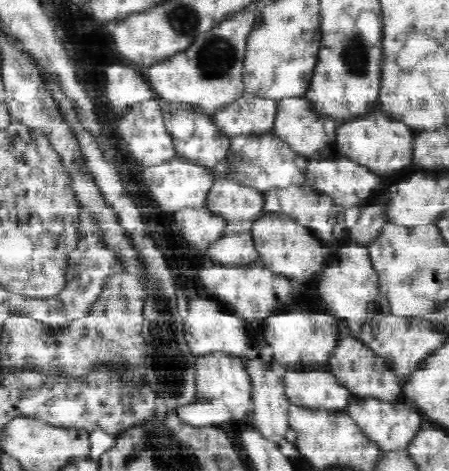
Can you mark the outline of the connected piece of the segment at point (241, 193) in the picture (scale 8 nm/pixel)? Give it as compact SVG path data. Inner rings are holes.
M228 178L215 179L206 202L207 209L226 218L226 222L255 221L260 214L265 214L263 192L239 185Z

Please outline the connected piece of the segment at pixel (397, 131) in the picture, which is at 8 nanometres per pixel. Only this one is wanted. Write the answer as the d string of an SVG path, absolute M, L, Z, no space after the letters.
M380 110L368 112L362 118L354 118L337 125L337 148L342 156L354 158L360 166L376 174L400 170L413 162L414 132L405 122L386 118Z

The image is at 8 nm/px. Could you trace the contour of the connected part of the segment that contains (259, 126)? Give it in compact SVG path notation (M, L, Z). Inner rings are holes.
M244 92L238 100L213 114L216 125L229 137L268 134L274 128L278 101Z

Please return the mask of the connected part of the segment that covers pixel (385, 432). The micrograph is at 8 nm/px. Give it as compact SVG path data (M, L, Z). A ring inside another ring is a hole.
M351 395L346 410L362 429L362 432L373 440L380 450L407 450L410 444L410 438L416 435L416 432L422 428L424 424L420 422L420 414L414 412L412 408L408 408L405 401L382 401L380 398L362 398L360 396Z

